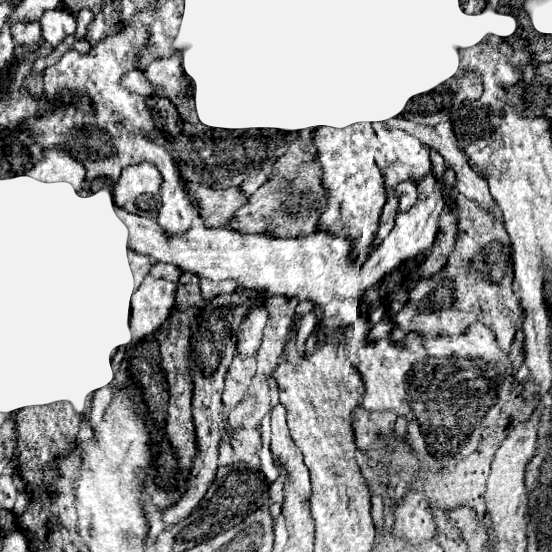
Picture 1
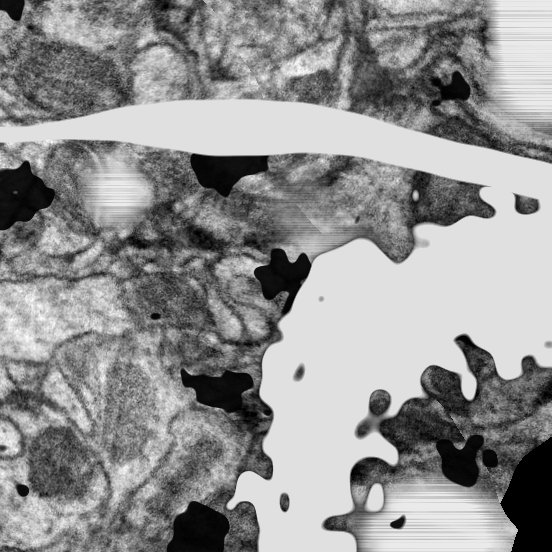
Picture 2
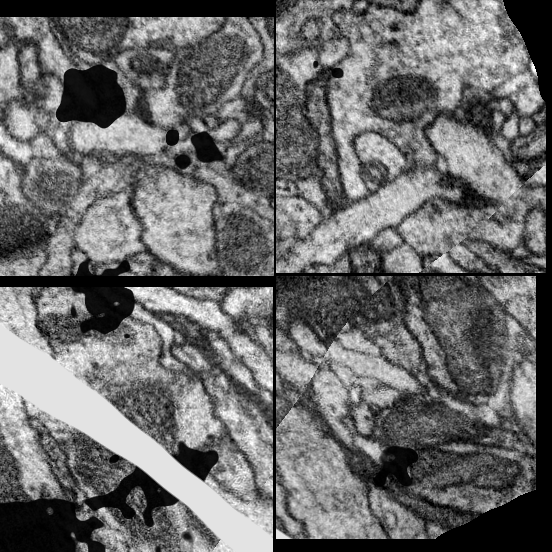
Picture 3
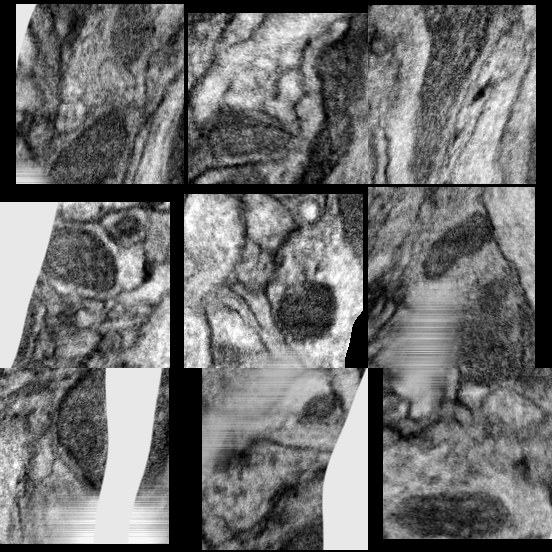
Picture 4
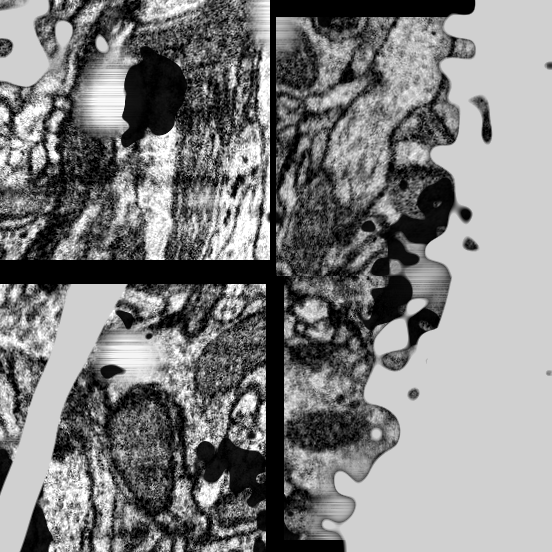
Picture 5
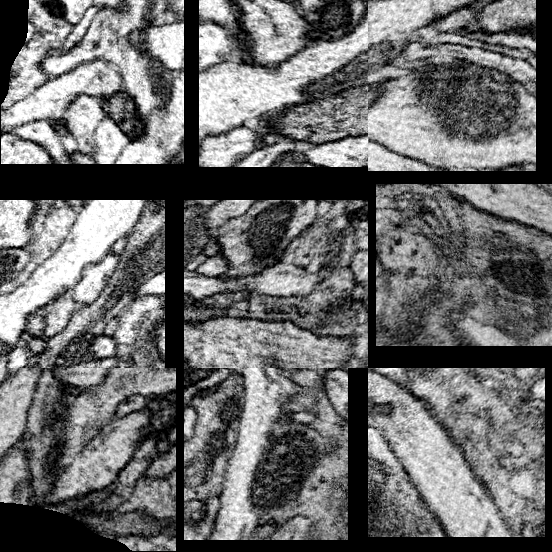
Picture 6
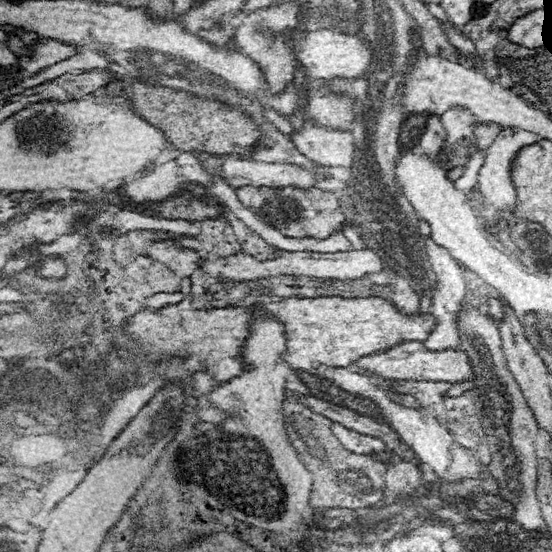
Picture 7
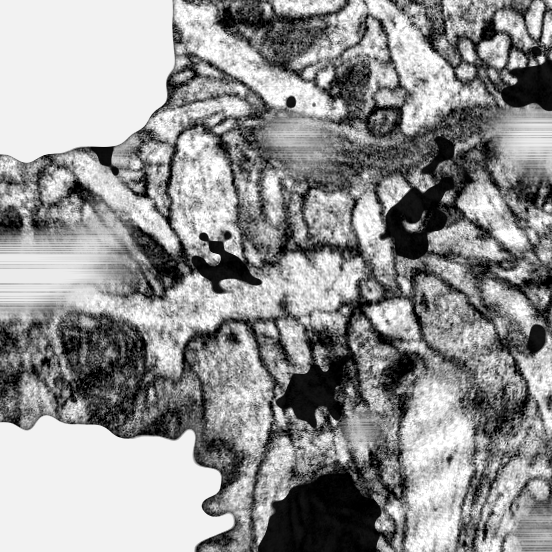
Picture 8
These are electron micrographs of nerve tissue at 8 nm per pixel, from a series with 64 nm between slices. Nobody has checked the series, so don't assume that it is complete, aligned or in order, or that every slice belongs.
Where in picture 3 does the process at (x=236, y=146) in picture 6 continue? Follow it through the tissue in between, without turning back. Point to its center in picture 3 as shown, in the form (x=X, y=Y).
(x=379, y=157)

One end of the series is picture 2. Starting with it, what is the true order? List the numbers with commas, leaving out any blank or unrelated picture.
2, 5, 4, 3, 1, 8, 7, 6

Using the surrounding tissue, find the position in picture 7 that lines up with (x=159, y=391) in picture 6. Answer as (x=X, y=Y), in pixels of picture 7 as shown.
(x=386, y=394)

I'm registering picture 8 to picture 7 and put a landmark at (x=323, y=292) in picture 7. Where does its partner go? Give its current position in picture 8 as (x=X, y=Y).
(x=244, y=223)

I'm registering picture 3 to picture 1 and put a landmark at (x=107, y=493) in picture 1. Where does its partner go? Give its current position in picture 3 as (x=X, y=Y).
(x=530, y=383)

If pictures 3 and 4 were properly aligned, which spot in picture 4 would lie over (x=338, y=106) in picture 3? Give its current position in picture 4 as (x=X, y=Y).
(x=542, y=501)

